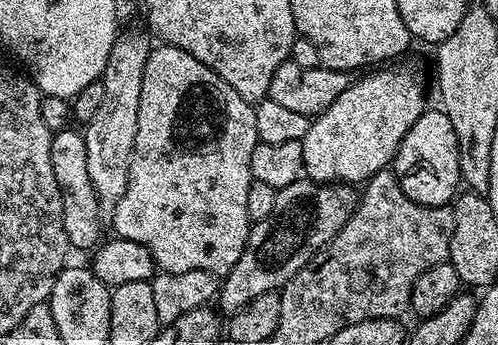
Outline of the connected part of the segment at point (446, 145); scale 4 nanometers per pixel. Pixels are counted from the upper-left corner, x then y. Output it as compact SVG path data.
M426 108L425 113L415 119L407 135L403 135L403 143L397 148L391 168L397 175L399 187L403 187L403 195L415 203L439 207L449 205L456 198L463 185L459 171L459 143L455 127L451 127L451 119L447 119L444 109Z

